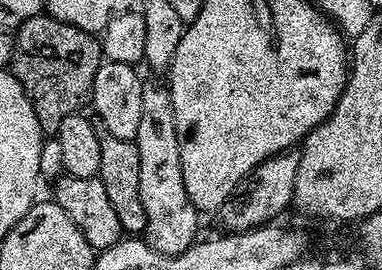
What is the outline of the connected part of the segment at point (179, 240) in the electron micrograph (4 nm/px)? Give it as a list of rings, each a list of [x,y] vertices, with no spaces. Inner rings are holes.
[[[142,81],[143,113],[139,115],[139,132],[135,139],[139,148],[139,200],[143,200],[143,212],[147,212],[144,239],[155,252],[164,254],[182,254],[183,251],[198,241],[197,218],[199,212],[187,196],[187,188],[183,185],[183,164],[179,160],[179,136],[175,128],[175,112],[171,104],[168,85],[157,82]]]

